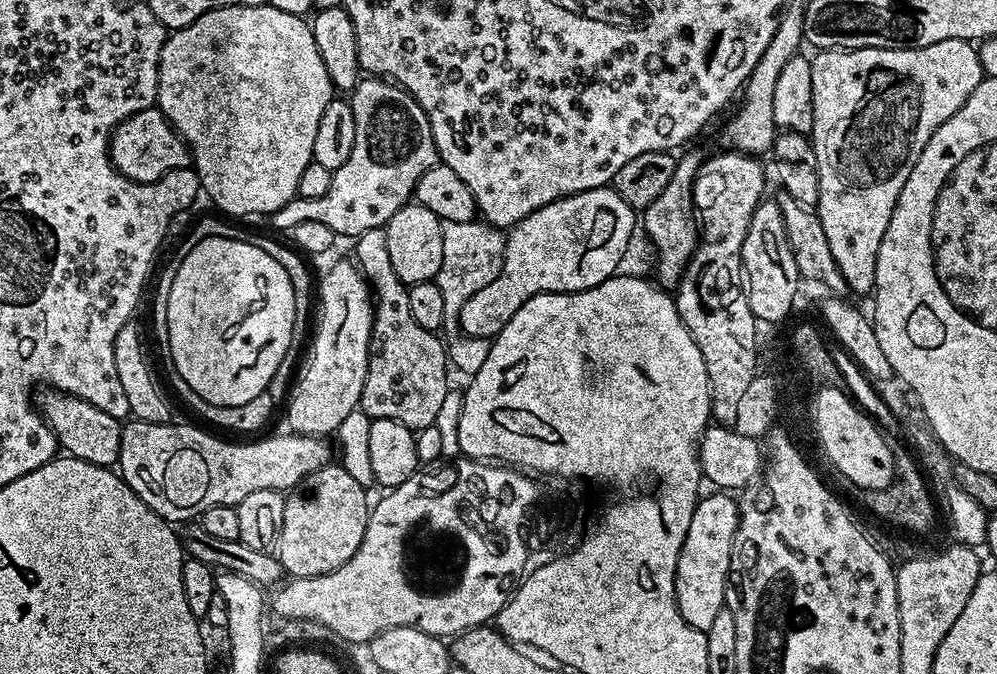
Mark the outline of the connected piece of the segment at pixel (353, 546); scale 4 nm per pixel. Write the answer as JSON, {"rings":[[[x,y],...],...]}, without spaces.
{"rings":[[[341,466],[320,468],[291,489],[286,496],[286,518],[278,549],[281,569],[292,578],[338,570],[358,550],[366,534],[370,511],[367,495],[366,489]]]}

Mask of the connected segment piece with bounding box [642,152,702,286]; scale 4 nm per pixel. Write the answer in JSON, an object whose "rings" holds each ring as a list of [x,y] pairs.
{"rings":[[[688,152],[684,157],[681,155],[676,161],[674,178],[670,178],[666,190],[662,190],[662,194],[658,194],[658,198],[654,198],[654,202],[650,202],[650,206],[642,212],[642,229],[654,249],[656,268],[660,271],[659,283],[664,286],[672,286],[679,281],[688,260],[696,251],[698,213],[692,203],[692,183],[701,163],[702,156],[696,152]]]}

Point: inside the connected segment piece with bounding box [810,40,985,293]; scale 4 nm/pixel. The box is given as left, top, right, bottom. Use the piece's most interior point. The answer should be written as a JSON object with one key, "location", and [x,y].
{"location":[874,108]}

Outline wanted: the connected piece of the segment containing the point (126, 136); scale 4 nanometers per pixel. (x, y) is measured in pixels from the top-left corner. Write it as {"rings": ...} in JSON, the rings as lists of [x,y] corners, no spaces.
{"rings":[[[156,106],[142,110],[116,125],[116,130],[112,133],[110,155],[112,165],[123,176],[139,184],[161,180],[175,168],[187,168],[192,164],[192,151],[188,149],[188,143],[176,133],[171,122]]]}

